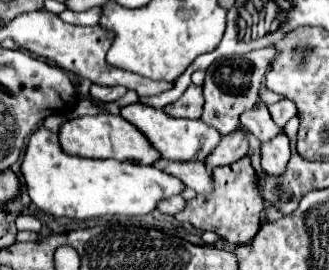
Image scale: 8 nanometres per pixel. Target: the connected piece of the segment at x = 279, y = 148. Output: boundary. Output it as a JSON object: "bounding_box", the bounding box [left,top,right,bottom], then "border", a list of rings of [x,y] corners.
{"bounding_box":[261,134,289,174],"border":[[[279,134],[273,140],[261,142],[261,166],[271,174],[281,174],[289,160],[289,138]]]}

